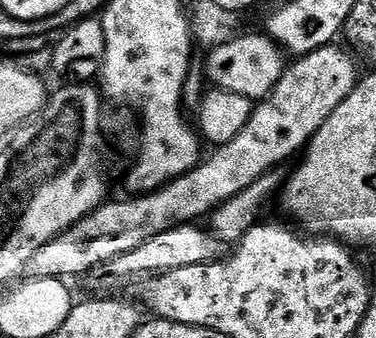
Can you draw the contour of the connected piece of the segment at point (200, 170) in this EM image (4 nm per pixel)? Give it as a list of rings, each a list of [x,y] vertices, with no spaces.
[[[338,45],[320,47],[311,53],[294,58],[292,62],[286,66],[284,73],[279,78],[278,84],[275,85],[273,89],[271,89],[266,99],[260,100],[260,102],[254,106],[251,117],[247,121],[247,125],[243,125],[243,133],[239,133],[239,137],[235,137],[235,141],[224,143],[222,147],[216,148],[216,150],[212,152],[214,155],[211,156],[210,159],[208,159],[208,157],[202,158],[192,171],[189,171],[186,175],[180,175],[178,179],[173,179],[170,181],[170,183],[165,184],[165,186],[162,187],[160,191],[141,193],[136,197],[129,197],[133,199],[123,200],[122,203],[109,203],[110,201],[102,202],[101,206],[98,207],[97,210],[92,211],[90,215],[86,215],[84,219],[80,219],[80,221],[77,222],[74,227],[68,227],[68,229],[66,229],[66,231],[64,231],[58,239],[53,239],[47,245],[43,245],[43,249],[39,249],[39,253],[35,253],[35,257],[31,257],[31,261],[29,262],[27,268],[28,274],[35,279],[55,278],[62,279],[64,281],[69,279],[68,275],[78,275],[78,277],[84,277],[89,274],[89,271],[92,267],[97,267],[101,263],[111,261],[123,253],[131,253],[131,249],[139,249],[139,245],[143,245],[151,237],[155,237],[167,229],[171,229],[172,227],[183,227],[192,224],[194,221],[201,221],[201,218],[203,217],[205,219],[210,213],[216,211],[216,209],[220,207],[221,204],[229,202],[237,194],[243,193],[243,191],[247,189],[248,186],[251,186],[253,183],[255,183],[255,181],[258,181],[258,179],[262,177],[263,173],[267,173],[268,171],[272,171],[274,169],[280,168],[282,165],[285,165],[281,163],[287,162],[288,159],[292,157],[292,155],[294,155],[294,157],[300,156],[315,137],[315,133],[319,133],[319,129],[323,125],[323,121],[327,121],[327,117],[331,117],[331,113],[335,113],[335,109],[339,109],[339,105],[343,105],[343,101],[347,101],[347,97],[354,91],[359,82],[359,74],[357,75],[358,60],[355,58],[354,52],[352,50],[346,49],[344,46],[341,46],[342,48],[337,46]]]

